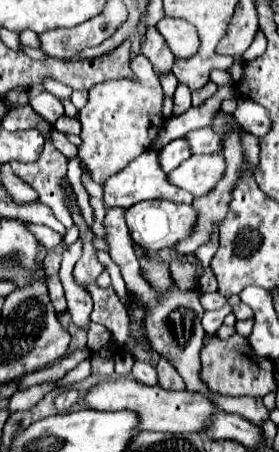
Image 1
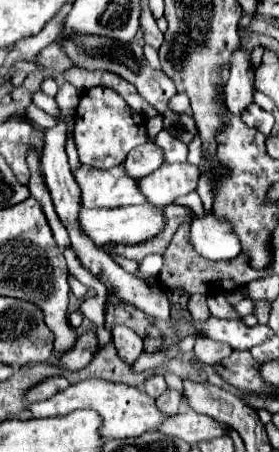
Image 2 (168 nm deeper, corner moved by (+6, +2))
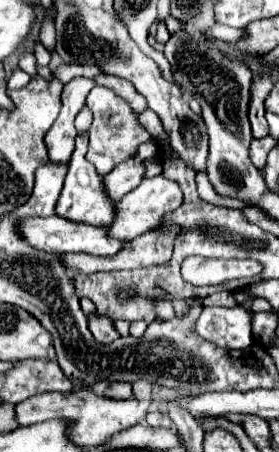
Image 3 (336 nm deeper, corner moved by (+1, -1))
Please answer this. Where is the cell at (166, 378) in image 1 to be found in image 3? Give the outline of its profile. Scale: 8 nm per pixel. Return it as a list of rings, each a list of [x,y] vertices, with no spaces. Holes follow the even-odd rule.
[[[150,412],[148,416],[146,416],[146,422],[150,424],[150,426],[172,426],[172,420],[170,420],[170,416],[168,414],[162,414],[162,412]]]

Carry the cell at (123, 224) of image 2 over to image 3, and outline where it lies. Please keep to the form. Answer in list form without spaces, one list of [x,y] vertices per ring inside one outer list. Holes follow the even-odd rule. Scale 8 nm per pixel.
[[[62,216],[50,218],[26,218],[20,224],[20,234],[38,250],[54,252],[54,254],[68,254],[68,252],[90,252],[98,256],[114,256],[120,252],[126,240],[110,240],[106,236],[106,228],[90,228],[90,224],[74,224],[70,220],[62,220]]]

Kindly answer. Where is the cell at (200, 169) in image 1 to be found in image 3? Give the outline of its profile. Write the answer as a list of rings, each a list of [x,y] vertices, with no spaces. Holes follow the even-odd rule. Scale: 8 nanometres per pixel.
[[[162,174],[154,178],[144,178],[138,188],[128,192],[116,204],[116,218],[108,226],[110,236],[120,238],[120,240],[132,240],[134,236],[140,236],[142,232],[154,230],[164,220],[164,216],[174,212],[174,208],[178,208],[180,204],[182,204],[182,190],[178,188],[178,184],[174,184],[172,180],[166,180]]]

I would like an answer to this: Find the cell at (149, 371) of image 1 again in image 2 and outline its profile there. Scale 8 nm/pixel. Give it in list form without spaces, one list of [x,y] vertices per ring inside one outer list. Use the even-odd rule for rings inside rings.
[[[153,375],[153,377],[149,377],[149,379],[145,381],[143,389],[145,389],[145,393],[149,393],[151,397],[157,399],[161,393],[167,391],[167,383],[165,383],[165,379],[163,379],[161,375]]]

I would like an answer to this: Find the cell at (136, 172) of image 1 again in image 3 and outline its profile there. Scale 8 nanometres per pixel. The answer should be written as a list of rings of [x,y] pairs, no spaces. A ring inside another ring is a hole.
[[[82,134],[76,138],[76,150],[72,154],[64,188],[56,204],[56,214],[74,222],[86,222],[92,226],[108,226],[110,220],[114,220],[114,202],[110,200],[110,196],[106,196],[106,192],[102,192],[102,176],[96,172],[94,164],[86,160],[84,142],[88,142],[88,134]]]

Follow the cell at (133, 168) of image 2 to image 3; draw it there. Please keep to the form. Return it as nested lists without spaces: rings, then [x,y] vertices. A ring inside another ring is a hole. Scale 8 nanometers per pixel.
[[[134,156],[118,164],[110,174],[104,176],[110,198],[120,200],[124,194],[128,194],[132,188],[136,188],[144,180],[144,174],[146,174],[146,166],[140,156]]]

